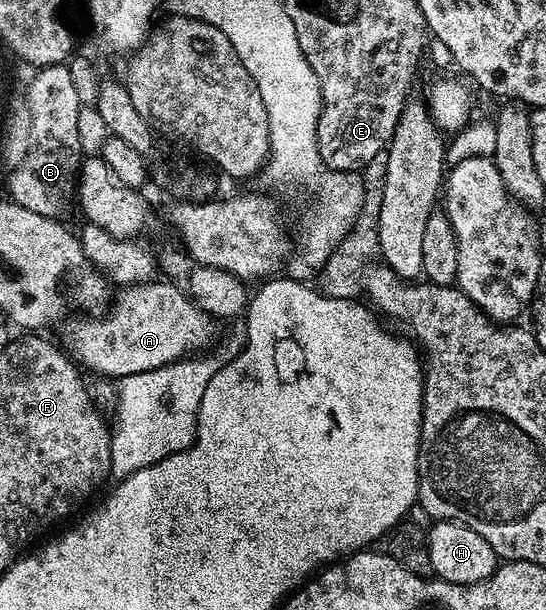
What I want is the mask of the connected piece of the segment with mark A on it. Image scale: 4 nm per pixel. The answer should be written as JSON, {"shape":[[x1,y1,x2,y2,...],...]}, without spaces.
{"shape":[[157,282,122,286,118,290,121,292,118,295,116,292,111,306,100,317,66,318,60,324,60,342,67,348,68,354,82,368,90,367,116,381,131,373,143,373,147,369,178,363,208,348,205,346,217,335,218,320,201,309,198,302,192,301,175,284]]}

